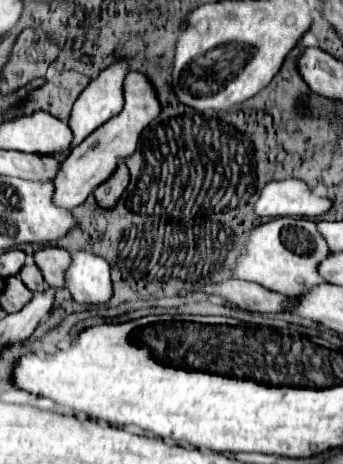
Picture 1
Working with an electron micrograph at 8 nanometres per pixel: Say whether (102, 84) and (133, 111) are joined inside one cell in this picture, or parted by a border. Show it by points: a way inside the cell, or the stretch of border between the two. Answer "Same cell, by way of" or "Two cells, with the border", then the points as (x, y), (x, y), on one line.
Two cells, with the border (71, 149), (79, 146), (96, 128), (109, 122), (110, 118), (115, 118), (120, 114), (125, 104), (124, 80), (127, 78), (129, 71), (131, 71)

